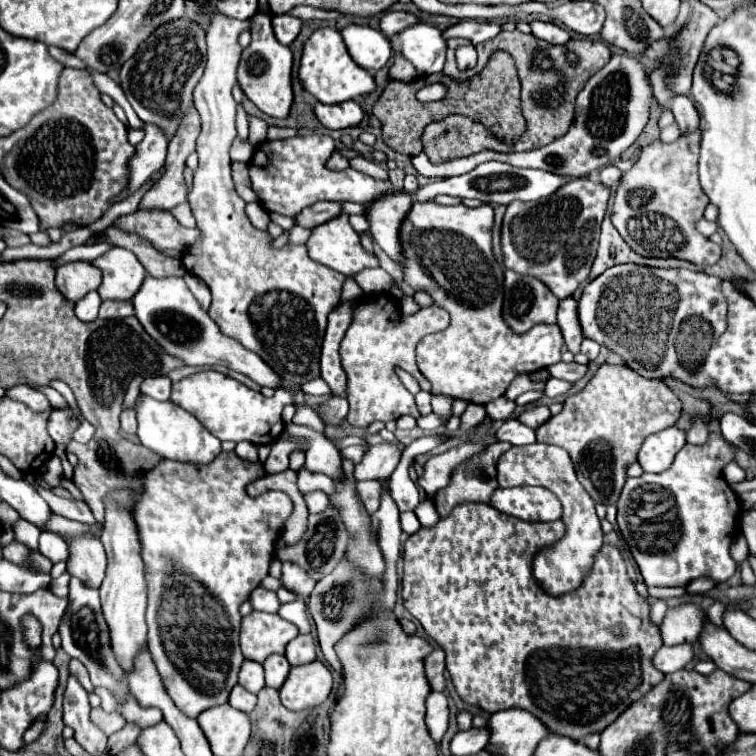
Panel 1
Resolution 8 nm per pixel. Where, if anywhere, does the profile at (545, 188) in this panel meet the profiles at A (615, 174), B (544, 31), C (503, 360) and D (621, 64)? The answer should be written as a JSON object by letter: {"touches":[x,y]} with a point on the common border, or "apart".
{"A":"apart","B":"apart","C":{"touches":[423,202]},"D":{"touches":[508,164]}}

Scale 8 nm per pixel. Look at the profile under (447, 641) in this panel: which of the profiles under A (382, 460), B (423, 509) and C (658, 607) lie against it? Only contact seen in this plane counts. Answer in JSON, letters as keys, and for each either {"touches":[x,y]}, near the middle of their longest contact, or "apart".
{"A":"apart","B":{"touches":[432,525]},"C":{"touches":[649,616]}}

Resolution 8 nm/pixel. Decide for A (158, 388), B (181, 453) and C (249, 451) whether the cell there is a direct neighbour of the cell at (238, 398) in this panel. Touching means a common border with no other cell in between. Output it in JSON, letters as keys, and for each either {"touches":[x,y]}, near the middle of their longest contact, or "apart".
{"A":{"touches":[171,390]},"B":{"touches":[197,419]},"C":{"touches":[248,442]}}

